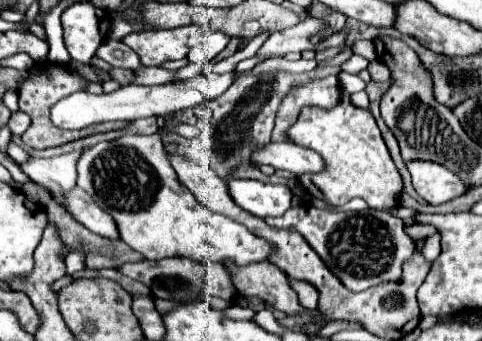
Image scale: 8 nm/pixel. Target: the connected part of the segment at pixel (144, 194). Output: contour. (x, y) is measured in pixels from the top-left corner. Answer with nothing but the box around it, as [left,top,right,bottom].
[78,134,272,266]

